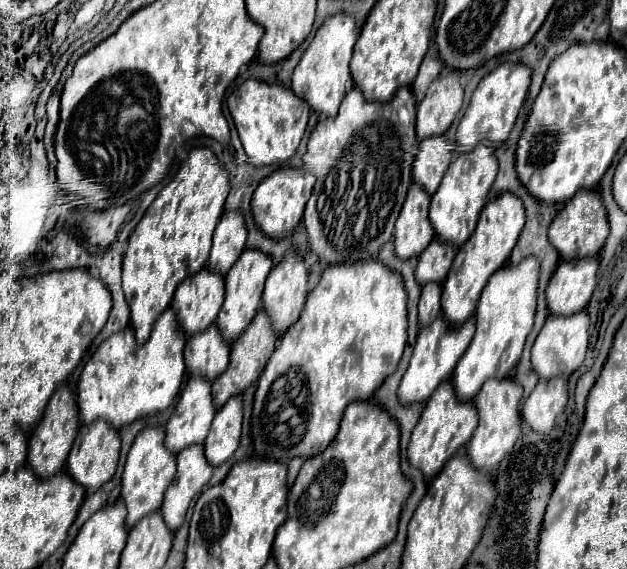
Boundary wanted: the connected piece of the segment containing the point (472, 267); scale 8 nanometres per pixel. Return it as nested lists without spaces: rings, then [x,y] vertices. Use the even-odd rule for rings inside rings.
[[[511,193],[499,195],[495,201],[489,201],[483,207],[477,229],[471,233],[467,243],[459,247],[451,273],[447,275],[447,281],[443,283],[443,319],[449,325],[461,325],[463,321],[467,321],[467,317],[475,313],[483,287],[487,285],[489,277],[507,263],[523,231],[523,225],[525,225],[523,203],[519,201],[519,197]]]

